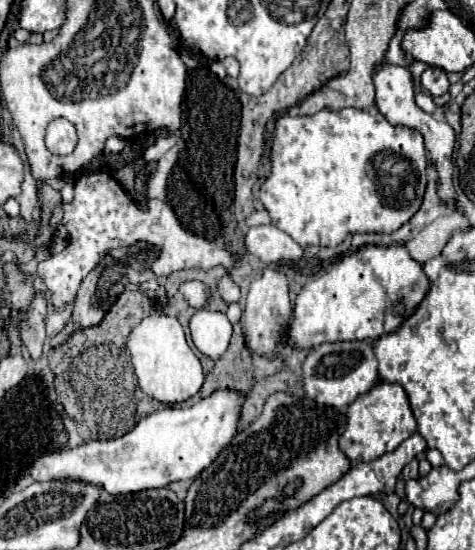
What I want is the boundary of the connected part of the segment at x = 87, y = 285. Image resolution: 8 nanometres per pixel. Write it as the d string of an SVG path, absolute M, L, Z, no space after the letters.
M98 265L80 285L80 291L76 295L76 301L74 301L74 311L72 311L72 317L68 319L66 327L50 341L52 347L56 345L62 345L72 333L80 331L80 329L86 329L86 327L94 327L102 321L102 317L106 315L106 311L98 305L94 305L94 291L96 291L96 283L98 283L98 277L102 273L102 265Z

